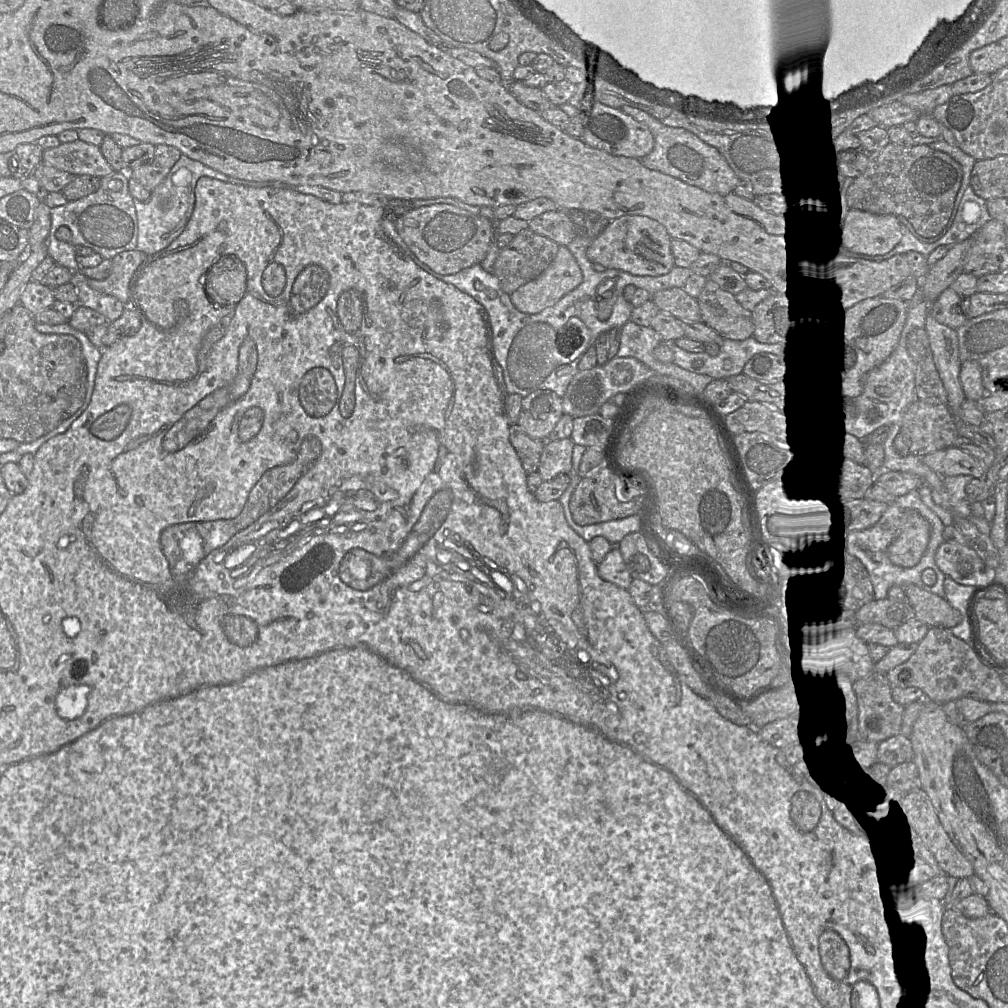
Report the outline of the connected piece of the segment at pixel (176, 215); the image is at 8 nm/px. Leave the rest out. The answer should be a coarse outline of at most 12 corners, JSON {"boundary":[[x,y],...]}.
{"boundary":[[181,154],[147,201],[134,199],[136,250],[153,255],[183,232],[203,176],[275,187],[332,204],[342,193],[314,185],[234,178]]}

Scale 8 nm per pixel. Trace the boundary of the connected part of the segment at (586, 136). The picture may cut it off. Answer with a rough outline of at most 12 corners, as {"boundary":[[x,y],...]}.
{"boundary":[[595,103],[579,138],[614,156],[641,159],[654,147],[648,127]]}

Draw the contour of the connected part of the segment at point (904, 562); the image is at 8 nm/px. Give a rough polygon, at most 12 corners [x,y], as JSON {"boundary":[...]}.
{"boundary":[[905,510],[887,556],[897,566],[914,567],[929,539],[928,521]]}

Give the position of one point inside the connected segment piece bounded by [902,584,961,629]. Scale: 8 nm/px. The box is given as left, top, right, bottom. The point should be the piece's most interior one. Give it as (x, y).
(935, 611)

